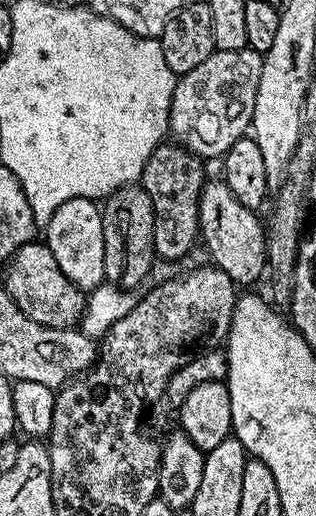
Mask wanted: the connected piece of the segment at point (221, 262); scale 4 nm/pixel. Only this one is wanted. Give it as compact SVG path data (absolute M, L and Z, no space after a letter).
M222 179L209 180L200 192L200 224L203 240L208 240L208 253L212 256L211 264L226 271L238 287L252 287L256 280L266 273L266 225L253 210L242 207Z

